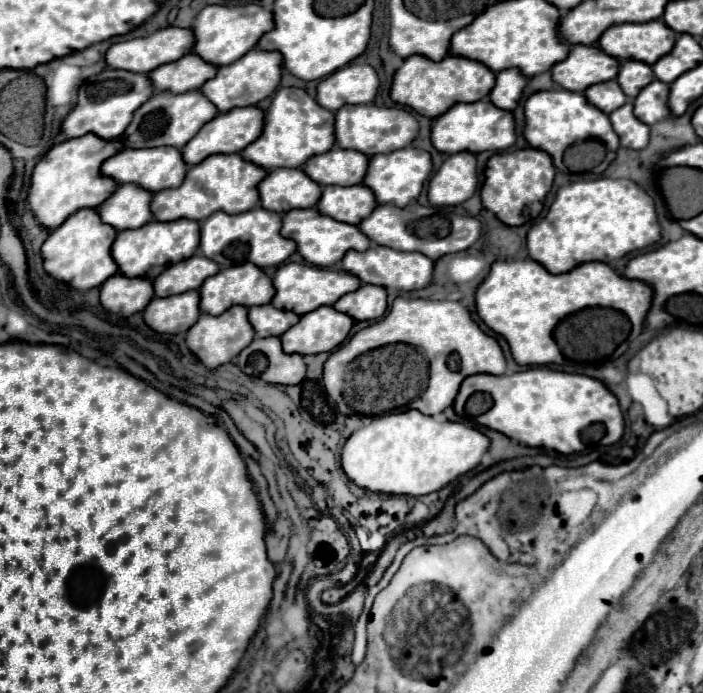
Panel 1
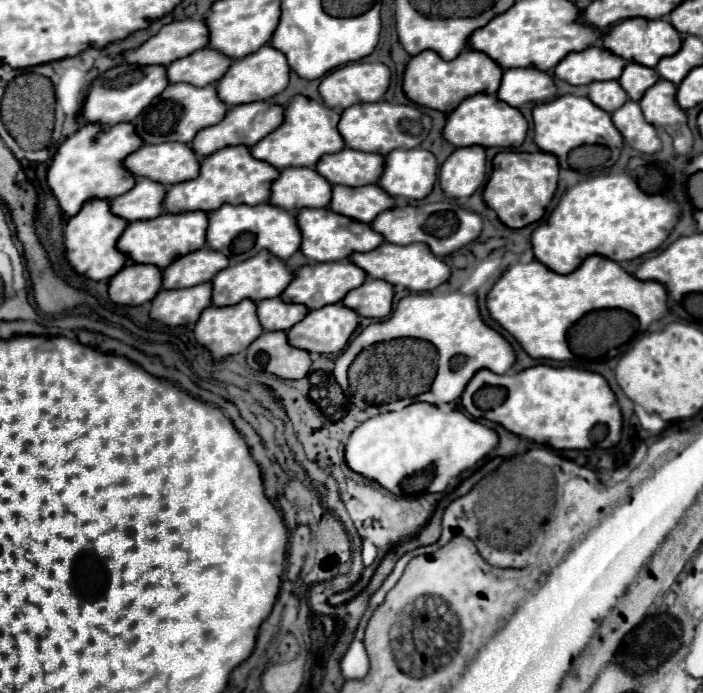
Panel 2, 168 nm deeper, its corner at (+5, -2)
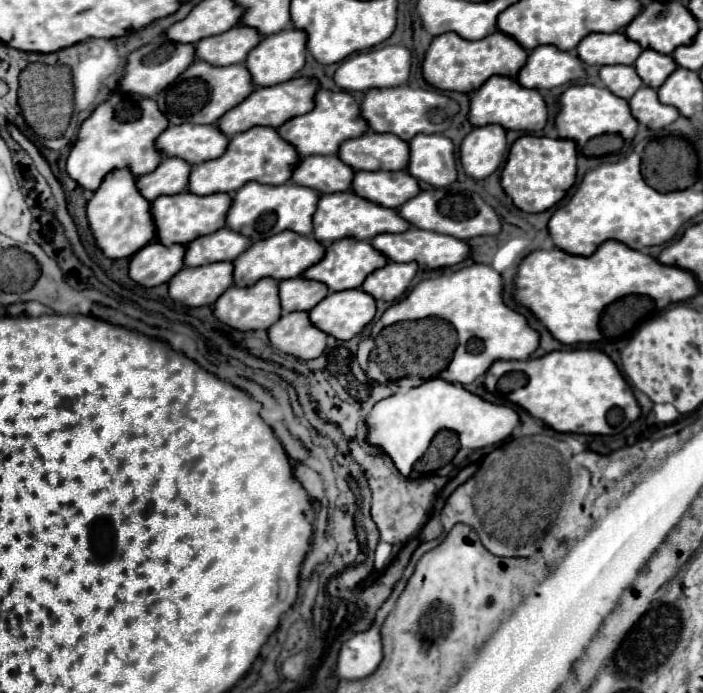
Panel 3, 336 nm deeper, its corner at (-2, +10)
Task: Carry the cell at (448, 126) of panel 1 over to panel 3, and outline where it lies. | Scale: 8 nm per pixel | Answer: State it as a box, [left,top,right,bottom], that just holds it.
[468,76,548,132]

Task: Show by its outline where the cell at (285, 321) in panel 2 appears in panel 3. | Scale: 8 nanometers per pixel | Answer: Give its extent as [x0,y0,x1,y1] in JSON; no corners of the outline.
[280,276,328,312]

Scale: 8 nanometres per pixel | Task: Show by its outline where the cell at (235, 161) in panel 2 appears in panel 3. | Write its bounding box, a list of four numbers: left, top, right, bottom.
[190,126,300,196]

